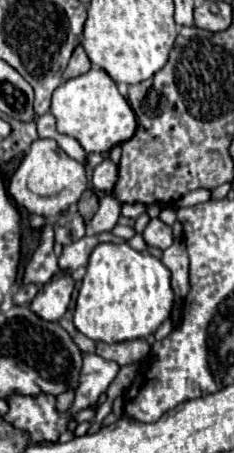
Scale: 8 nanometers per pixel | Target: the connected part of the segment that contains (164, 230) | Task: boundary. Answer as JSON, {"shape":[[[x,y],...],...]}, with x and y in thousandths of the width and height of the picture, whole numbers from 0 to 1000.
{"shape":[[[641,483],[632,501],[615,506],[615,532],[650,545],[675,545],[675,550],[718,550],[735,541],[735,506],[726,497],[692,492],[684,483]]]}

